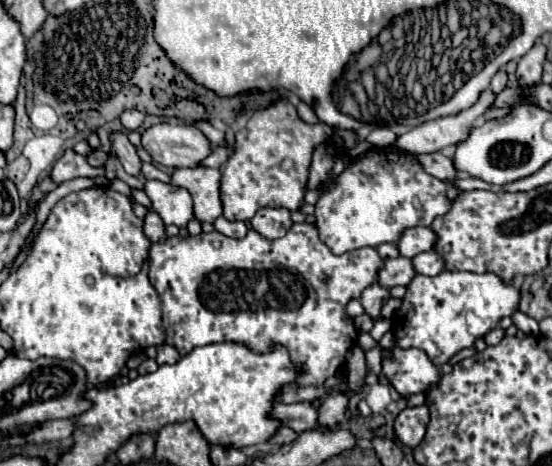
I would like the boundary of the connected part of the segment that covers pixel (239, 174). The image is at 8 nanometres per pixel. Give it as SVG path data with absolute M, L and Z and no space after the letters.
M277 101L251 119L235 135L235 153L221 173L223 215L229 221L249 221L261 207L285 207L297 211L305 201L311 153L333 135L325 123L309 125L289 101Z

